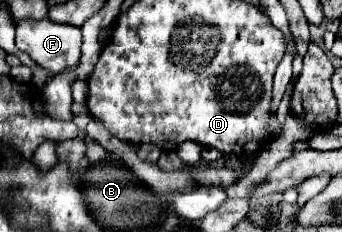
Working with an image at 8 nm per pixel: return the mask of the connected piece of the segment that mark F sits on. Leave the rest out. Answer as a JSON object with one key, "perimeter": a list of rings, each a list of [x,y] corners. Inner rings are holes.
{"perimeter":[[[48,18],[42,20],[18,20],[16,24],[16,48],[26,52],[34,62],[48,68],[52,74],[62,72],[64,68],[74,66],[80,60],[80,46],[82,46],[82,28],[72,24],[58,24]]]}

